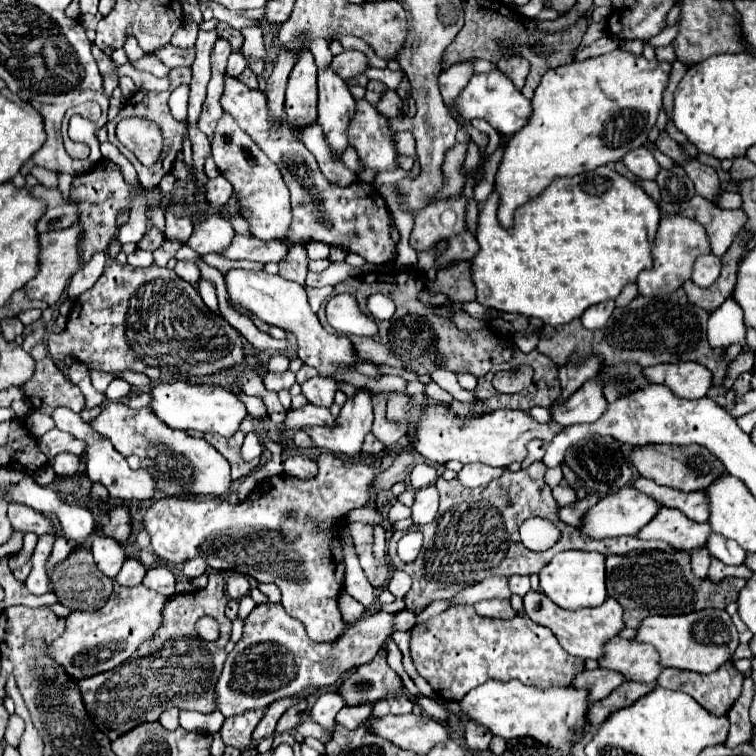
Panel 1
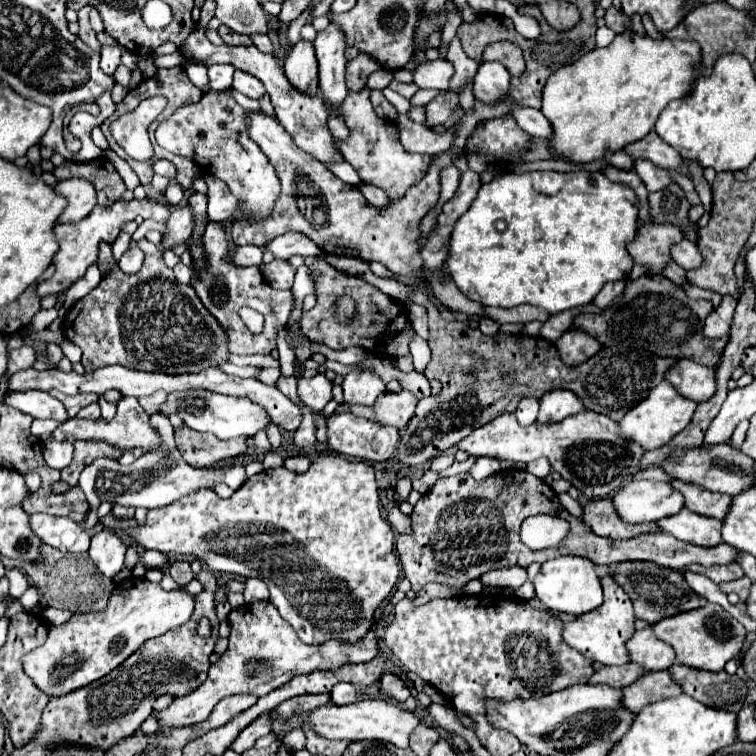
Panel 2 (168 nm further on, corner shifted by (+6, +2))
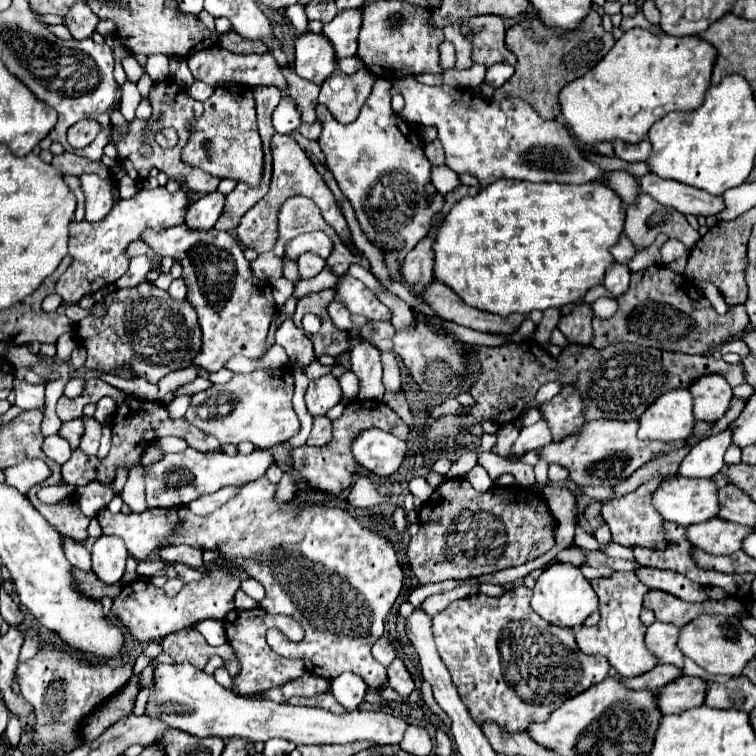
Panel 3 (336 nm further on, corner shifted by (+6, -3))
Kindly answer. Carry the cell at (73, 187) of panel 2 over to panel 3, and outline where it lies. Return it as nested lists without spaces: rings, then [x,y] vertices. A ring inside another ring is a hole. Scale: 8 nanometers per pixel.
[[[84,174],[80,176],[82,182],[82,190],[86,194],[86,220],[88,222],[100,222],[110,210],[112,206],[118,202],[116,194],[114,194],[114,186],[112,180],[104,180],[96,174]]]

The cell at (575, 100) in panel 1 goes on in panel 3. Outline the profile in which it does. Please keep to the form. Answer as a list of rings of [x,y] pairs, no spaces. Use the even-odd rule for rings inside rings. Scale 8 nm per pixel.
[[[632,28],[624,32],[624,36],[614,44],[614,48],[580,80],[568,84],[564,92],[560,92],[562,104],[562,118],[570,132],[578,138],[580,144],[594,146],[600,140],[624,140],[624,142],[638,142],[646,138],[648,128],[658,122],[668,112],[692,112],[702,106],[704,92],[710,86],[712,66],[716,60],[716,48],[698,36],[668,36],[666,32],[650,32],[642,28]]]

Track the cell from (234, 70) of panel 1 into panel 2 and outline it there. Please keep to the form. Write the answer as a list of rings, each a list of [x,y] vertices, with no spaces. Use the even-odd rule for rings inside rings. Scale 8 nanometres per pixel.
[[[228,63],[208,67],[210,87],[212,89],[228,89],[232,85],[232,73],[234,73],[234,67],[228,65]]]

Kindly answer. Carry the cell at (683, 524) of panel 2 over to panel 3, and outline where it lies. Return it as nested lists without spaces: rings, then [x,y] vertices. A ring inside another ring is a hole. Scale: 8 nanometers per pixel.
[[[710,520],[704,524],[692,524],[686,528],[688,540],[708,552],[708,554],[732,554],[736,550],[742,548],[742,540],[752,534],[750,526],[742,526],[742,524],[734,524],[728,520]]]

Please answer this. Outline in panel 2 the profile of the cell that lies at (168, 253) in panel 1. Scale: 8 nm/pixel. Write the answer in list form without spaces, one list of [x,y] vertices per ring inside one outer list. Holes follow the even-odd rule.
[[[178,205],[172,209],[172,215],[166,223],[166,231],[162,233],[162,243],[160,243],[160,251],[170,251],[174,245],[180,245],[184,241],[190,239],[192,233],[192,213],[188,207]]]

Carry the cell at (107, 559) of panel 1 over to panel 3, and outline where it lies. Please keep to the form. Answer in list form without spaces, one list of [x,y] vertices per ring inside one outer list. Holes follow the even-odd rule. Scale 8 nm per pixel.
[[[100,536],[92,548],[92,570],[102,582],[116,584],[124,574],[126,558],[128,550],[124,540],[116,536]]]

